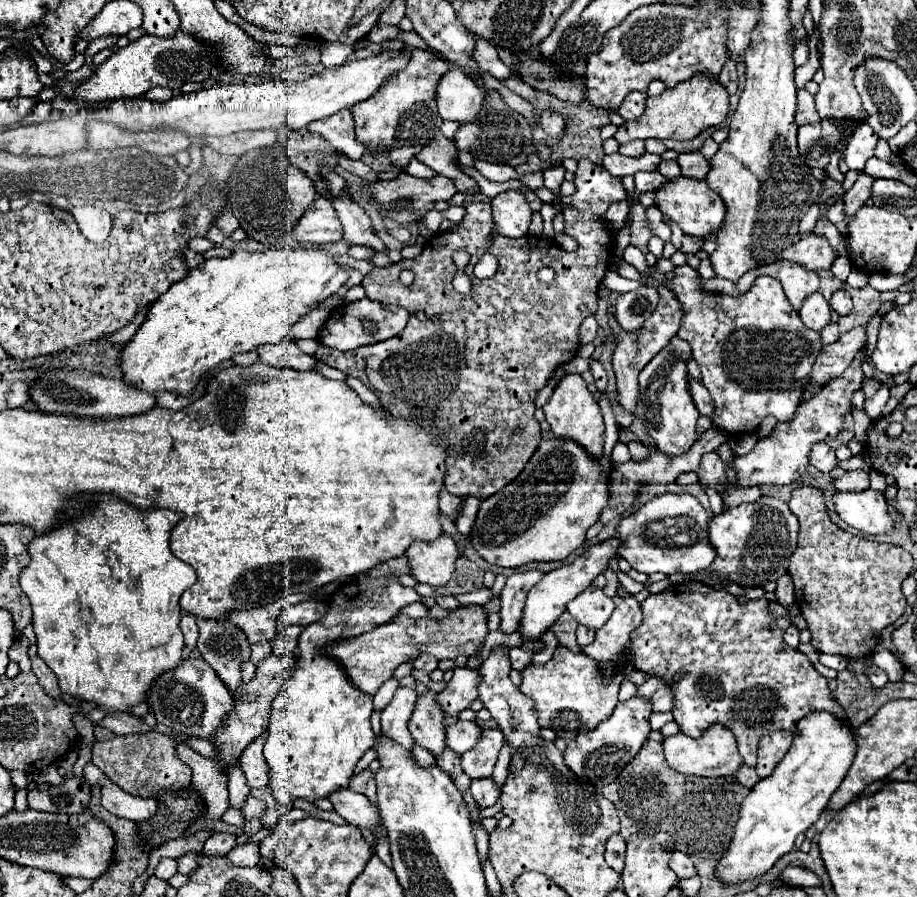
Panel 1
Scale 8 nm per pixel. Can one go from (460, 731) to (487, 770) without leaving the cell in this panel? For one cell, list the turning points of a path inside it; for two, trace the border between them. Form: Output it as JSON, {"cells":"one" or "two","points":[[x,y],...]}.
{"cells":"two","points":[[462,755],[465,752],[467,752],[467,750],[471,750],[471,748],[475,746],[476,741],[480,740],[480,733],[483,733],[484,730]]}

